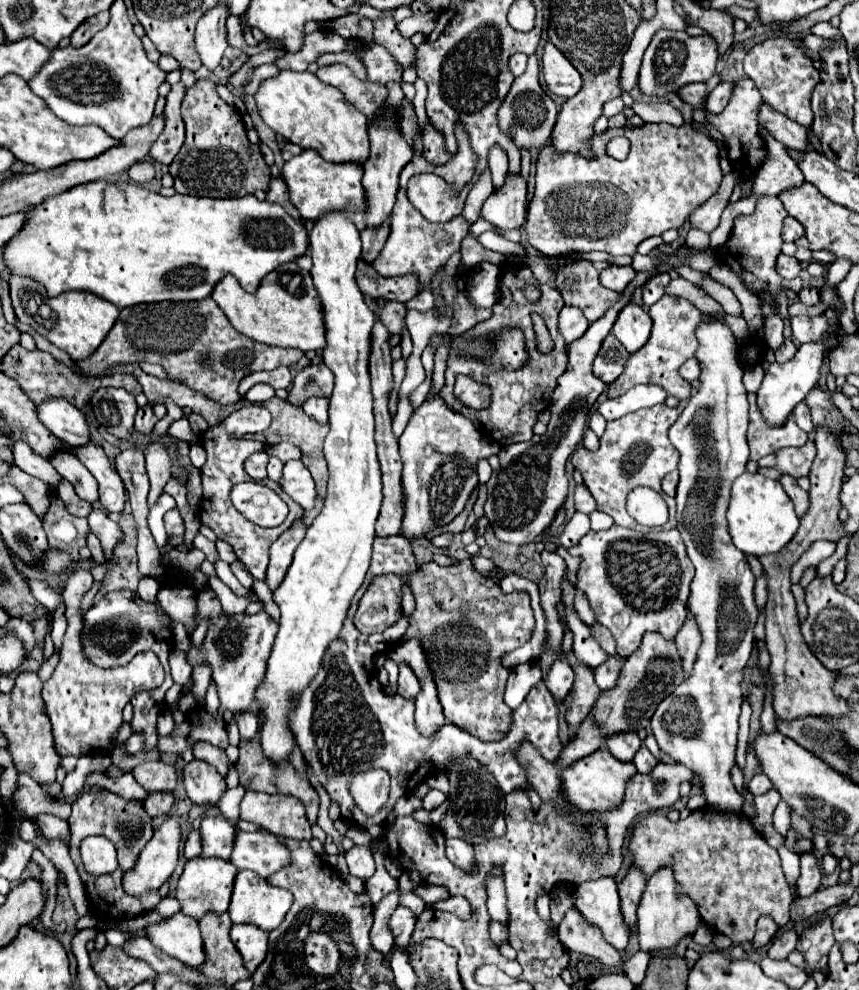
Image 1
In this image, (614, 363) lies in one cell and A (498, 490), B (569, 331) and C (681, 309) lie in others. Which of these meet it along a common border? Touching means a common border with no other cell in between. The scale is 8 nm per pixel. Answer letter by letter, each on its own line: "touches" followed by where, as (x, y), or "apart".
A: touches (594, 360)
B: apart
C: touches (622, 370)

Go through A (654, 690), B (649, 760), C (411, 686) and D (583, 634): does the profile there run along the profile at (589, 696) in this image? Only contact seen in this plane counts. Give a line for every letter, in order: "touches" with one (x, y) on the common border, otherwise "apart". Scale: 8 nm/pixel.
A: touches (597, 699)
B: apart
C: apart
D: touches (580, 661)

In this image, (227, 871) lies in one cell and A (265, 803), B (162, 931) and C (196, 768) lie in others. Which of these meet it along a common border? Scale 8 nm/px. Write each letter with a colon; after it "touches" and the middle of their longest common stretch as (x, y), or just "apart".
A: apart
B: touches (189, 916)
C: apart

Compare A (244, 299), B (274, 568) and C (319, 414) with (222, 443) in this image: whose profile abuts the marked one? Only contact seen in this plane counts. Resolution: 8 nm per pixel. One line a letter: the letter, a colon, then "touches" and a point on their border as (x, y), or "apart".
A: apart
B: touches (274, 541)
C: apart

